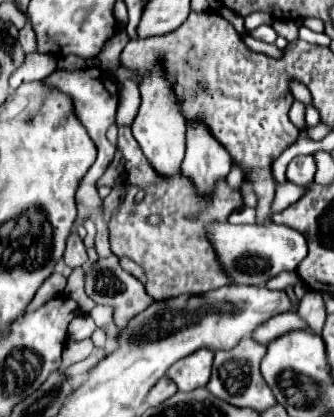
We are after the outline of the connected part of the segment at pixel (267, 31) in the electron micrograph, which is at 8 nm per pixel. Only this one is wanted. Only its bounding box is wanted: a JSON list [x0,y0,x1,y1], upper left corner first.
[249,26,277,42]

